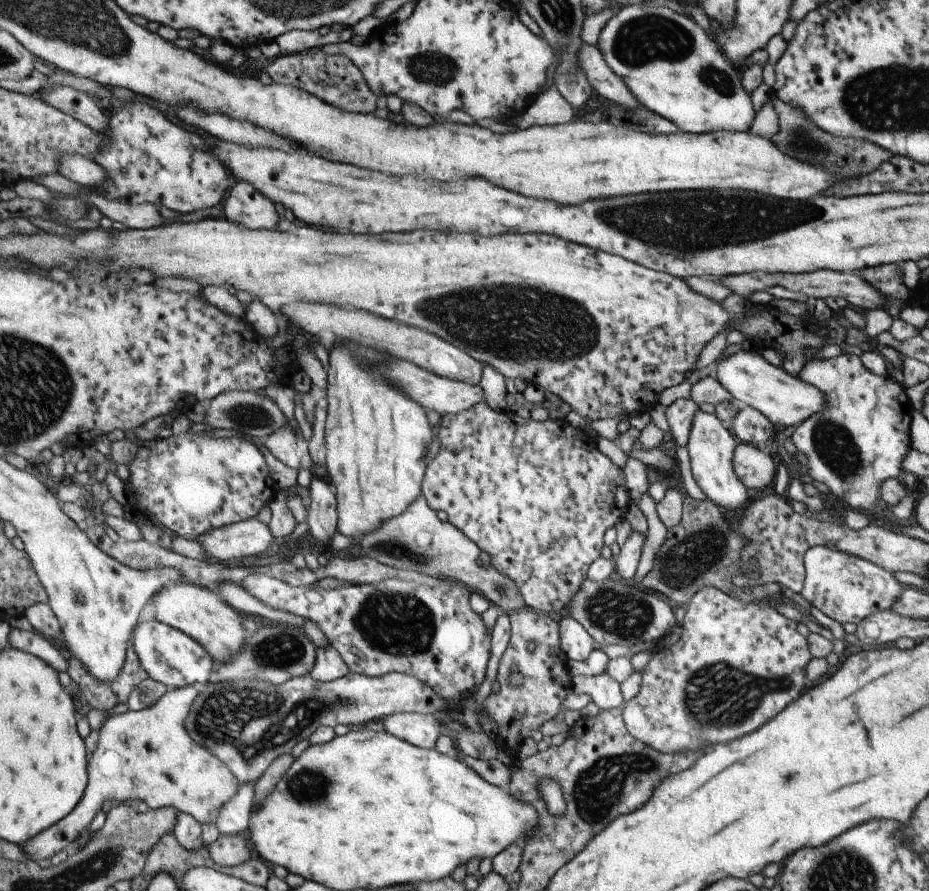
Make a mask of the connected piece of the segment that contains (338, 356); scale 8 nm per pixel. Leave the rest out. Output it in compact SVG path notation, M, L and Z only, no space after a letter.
M333 342L331 348L327 350L325 448L320 451L320 460L335 489L336 530L357 540L346 553L359 553L358 540L365 533L379 522L397 516L421 496L423 457L435 433L428 425L427 410L407 400L379 378L371 378L361 362L355 360L355 356L361 356L365 358L363 364L373 364L381 360L381 356L369 348L353 346L351 342L341 346Z

